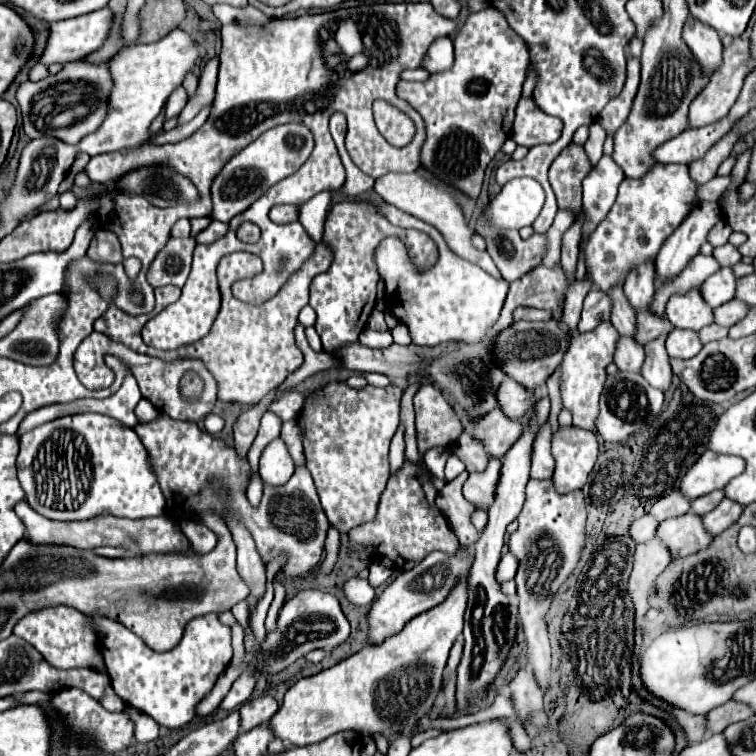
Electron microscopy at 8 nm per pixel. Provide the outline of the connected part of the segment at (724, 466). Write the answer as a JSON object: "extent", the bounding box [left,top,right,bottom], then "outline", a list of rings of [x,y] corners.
{"extent":[680,451,744,499],"outline":[[[706,451],[682,477],[680,493],[686,499],[708,495],[714,489],[722,489],[734,475],[740,475],[742,467],[744,463],[738,457],[714,455],[712,451]]]}

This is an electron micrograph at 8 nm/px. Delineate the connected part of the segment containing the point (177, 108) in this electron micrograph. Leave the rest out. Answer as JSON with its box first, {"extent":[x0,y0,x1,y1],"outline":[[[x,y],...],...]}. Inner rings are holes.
{"extent":[165,86,188,120],"outline":[[[181,86],[178,87],[174,92],[171,94],[167,101],[167,105],[165,108],[165,120],[168,120],[174,116],[178,116],[182,109],[185,107],[188,101],[188,95],[186,90]]]}

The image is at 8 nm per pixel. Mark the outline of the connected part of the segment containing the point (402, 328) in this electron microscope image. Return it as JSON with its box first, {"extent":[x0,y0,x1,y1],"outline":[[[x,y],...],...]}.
{"extent":[392,323,412,345],"outline":[[[398,323],[398,325],[392,329],[392,337],[394,337],[394,341],[400,343],[400,345],[408,345],[408,343],[412,343],[410,331],[408,331],[408,327],[406,327],[404,323]]]}

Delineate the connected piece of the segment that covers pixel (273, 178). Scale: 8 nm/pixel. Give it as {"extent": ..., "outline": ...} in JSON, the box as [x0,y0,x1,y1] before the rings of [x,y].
{"extent":[210,123,312,223],"outline":[[[288,123],[288,125],[278,125],[274,129],[268,129],[246,149],[234,155],[224,165],[224,169],[214,177],[210,187],[210,195],[212,195],[210,219],[228,223],[228,219],[242,213],[246,207],[250,207],[272,185],[296,173],[298,165],[304,163],[310,157],[310,153],[312,153],[312,133],[304,125]]]}

